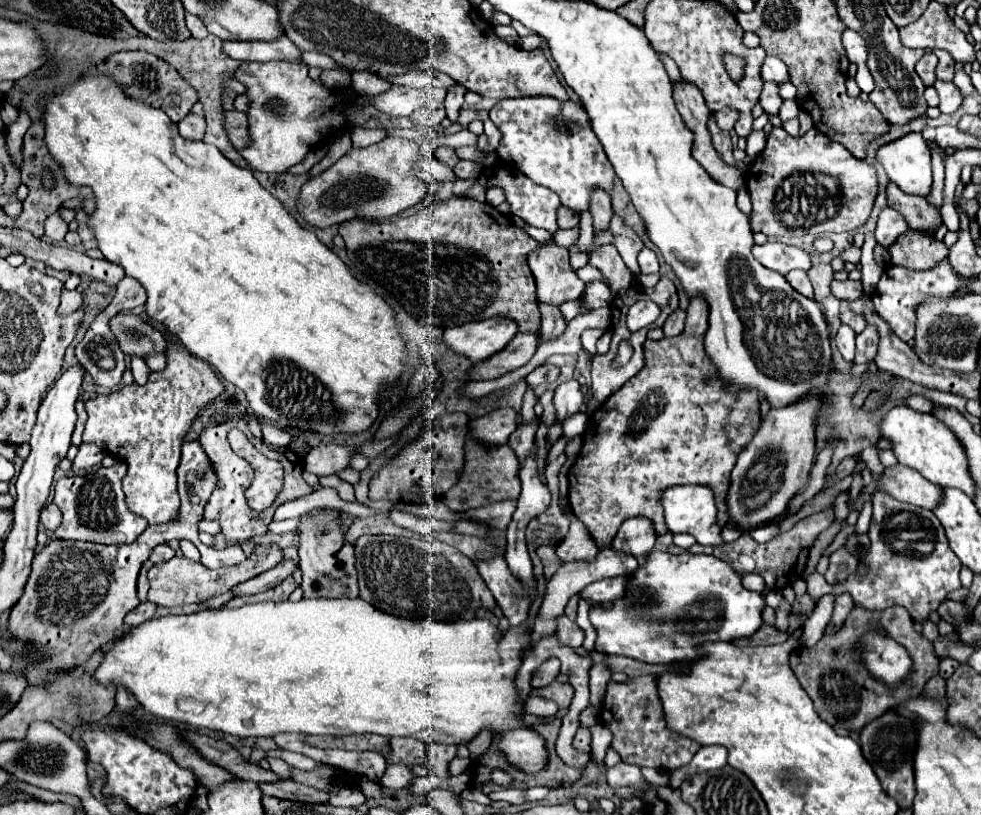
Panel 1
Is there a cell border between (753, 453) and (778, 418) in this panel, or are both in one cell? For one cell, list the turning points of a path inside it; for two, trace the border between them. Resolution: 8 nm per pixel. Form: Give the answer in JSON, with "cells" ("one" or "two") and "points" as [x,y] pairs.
{"cells":"one","points":[[774,435]]}

